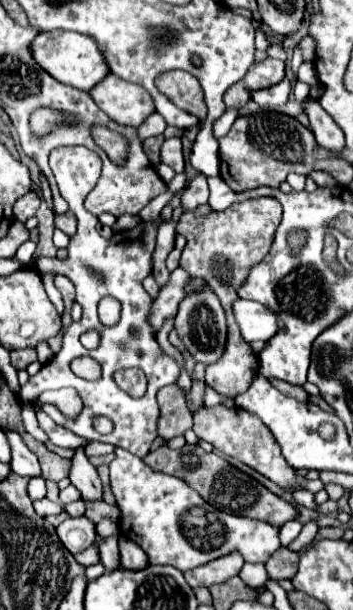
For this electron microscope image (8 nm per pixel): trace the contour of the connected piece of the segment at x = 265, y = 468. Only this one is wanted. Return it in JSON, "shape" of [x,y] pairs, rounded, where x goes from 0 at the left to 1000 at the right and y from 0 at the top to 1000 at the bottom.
{"shape":[[[615,664],[603,670],[569,667],[547,680],[547,707],[575,723],[598,726],[620,743],[654,746],[654,749],[700,759],[705,766],[717,766],[739,779],[762,782],[768,789],[779,789],[802,802],[813,802],[813,798],[847,798],[847,802],[870,802],[881,808],[898,808],[904,802],[915,802],[915,792],[909,789],[904,792],[898,789],[875,789],[870,782],[841,779],[841,772],[813,762],[813,756],[807,756],[807,749],[796,743],[796,733],[779,723],[779,716],[734,690],[734,684],[722,684],[722,680],[700,677],[700,674],[683,674],[683,670],[637,670],[632,664]]]}

